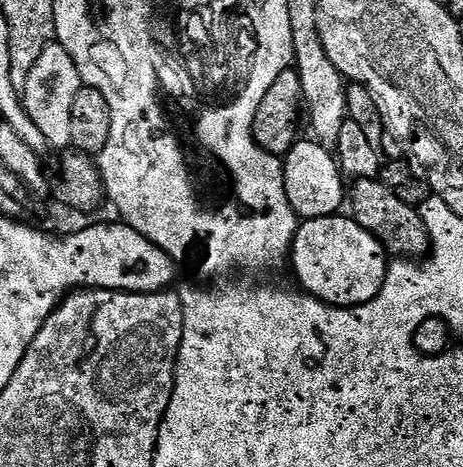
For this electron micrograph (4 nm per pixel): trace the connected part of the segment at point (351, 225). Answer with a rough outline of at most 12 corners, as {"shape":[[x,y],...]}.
{"shape":[[349,215],[302,220],[296,284],[328,305],[372,303],[391,264]]}

